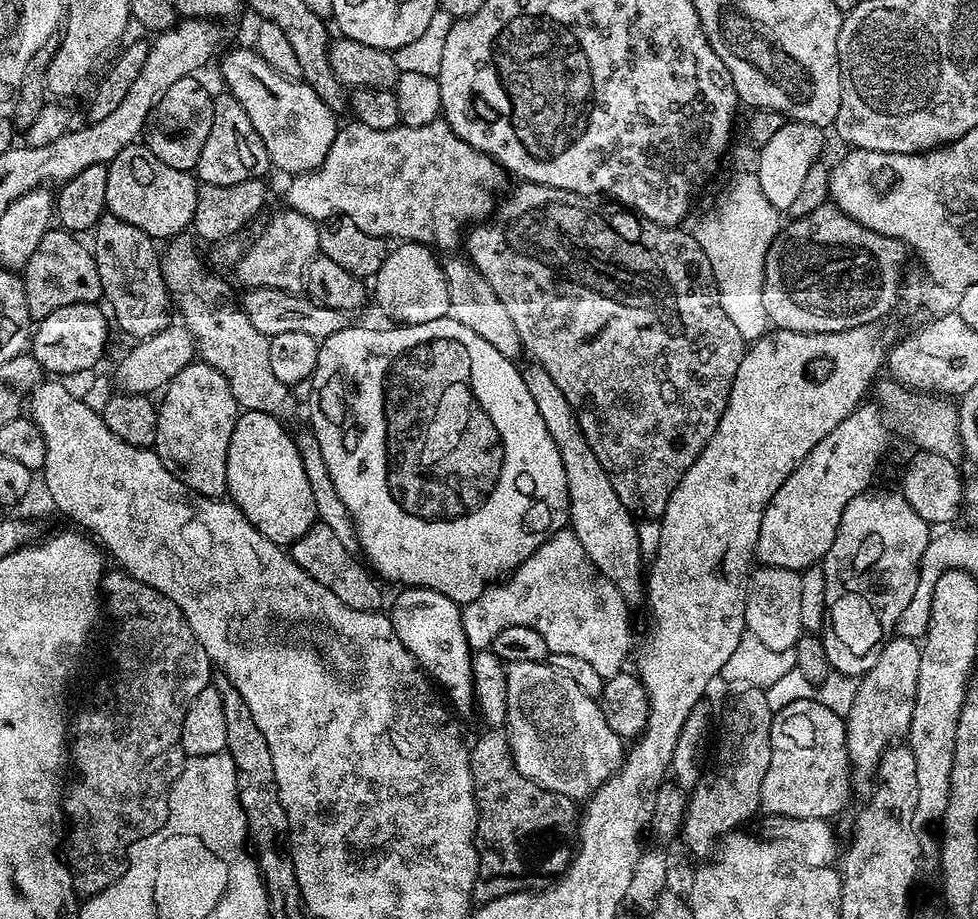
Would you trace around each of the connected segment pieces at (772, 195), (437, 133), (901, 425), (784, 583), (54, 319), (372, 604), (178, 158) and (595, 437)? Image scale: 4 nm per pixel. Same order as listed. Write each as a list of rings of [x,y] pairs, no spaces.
[[[801,120],[785,122],[782,130],[770,138],[759,149],[760,161],[754,165],[758,182],[762,186],[762,194],[770,200],[770,206],[781,210],[791,209],[794,198],[802,191],[802,182],[806,182],[806,174],[814,162],[821,159],[820,151],[824,148],[825,129],[816,124],[807,124]]]
[[[442,118],[426,126],[401,126],[390,130],[370,130],[365,124],[349,122],[345,128],[344,125],[337,127],[326,158],[314,171],[289,179],[292,181],[288,184],[287,207],[317,222],[333,219],[334,214],[347,218],[371,236],[393,236],[393,241],[412,241],[433,250],[456,248],[459,244],[461,247],[462,233],[469,227],[468,220],[484,222],[493,215],[498,200],[492,195],[503,186],[504,178],[506,172],[499,162],[462,142]]]
[[[890,376],[881,377],[875,383],[874,396],[875,392],[883,425],[886,426],[889,433],[906,438],[919,451],[935,450],[938,454],[944,455],[946,459],[955,462],[961,459],[960,414],[957,405],[951,399],[929,398],[927,393],[909,389]]]
[[[757,567],[748,578],[744,627],[747,635],[758,638],[766,646],[770,646],[770,650],[795,648],[801,633],[804,632],[800,572],[789,568]]]
[[[99,303],[62,306],[62,310],[54,310],[54,314],[48,314],[35,325],[30,355],[39,362],[45,373],[68,378],[64,376],[93,371],[91,368],[104,356],[104,347],[108,344],[108,324],[110,328],[109,317],[100,307]]]
[[[319,522],[313,524],[306,534],[302,534],[302,538],[292,543],[290,555],[294,562],[298,562],[298,566],[302,566],[302,570],[306,570],[306,574],[310,574],[310,578],[322,582],[322,586],[326,586],[326,590],[333,592],[346,606],[363,612],[374,612],[381,607],[377,577],[363,563],[360,565],[357,557],[346,550],[346,546],[342,546],[330,526]]]
[[[195,75],[178,78],[178,82],[160,96],[156,101],[154,120],[164,127],[164,132],[148,130],[142,136],[144,147],[151,150],[158,162],[166,162],[166,166],[174,166],[174,170],[183,172],[195,169],[202,146],[206,146],[206,137],[210,134],[210,122],[214,122],[213,93],[208,93],[196,79]]]
[[[527,182],[517,185],[495,209],[491,222],[481,223],[467,233],[467,259],[480,271],[482,278],[490,282],[490,287],[494,289],[494,294],[498,294],[502,306],[506,306],[510,322],[514,322],[514,330],[518,330],[523,351],[529,352],[532,355],[529,357],[541,364],[550,378],[554,378],[558,390],[566,394],[566,402],[570,402],[578,418],[578,426],[582,426],[582,434],[586,434],[586,442],[590,442],[590,450],[594,450],[598,462],[602,462],[602,470],[606,470],[614,491],[618,498],[622,498],[622,506],[626,506],[626,510],[636,518],[659,518],[663,516],[666,502],[670,502],[670,494],[674,494],[682,474],[686,474],[686,470],[694,466],[698,454],[702,454],[702,450],[710,442],[726,410],[738,366],[746,351],[746,341],[742,334],[738,334],[734,322],[726,318],[726,310],[722,310],[720,295],[716,289],[714,270],[710,270],[710,258],[702,254],[702,246],[698,246],[691,231],[683,232],[685,229],[680,226],[667,228],[644,216],[637,216],[635,212],[615,202],[599,204],[599,199],[579,196],[570,190]]]

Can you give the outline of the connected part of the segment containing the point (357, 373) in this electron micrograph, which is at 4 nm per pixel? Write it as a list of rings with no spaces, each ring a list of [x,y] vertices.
[[[449,315],[422,325],[388,327],[349,326],[319,341],[318,362],[310,377],[312,393],[308,396],[310,430],[318,438],[318,446],[322,446],[322,458],[326,458],[326,470],[330,470],[334,490],[338,490],[338,498],[342,498],[346,510],[350,510],[363,555],[368,555],[367,563],[381,577],[397,580],[400,586],[429,588],[456,604],[472,606],[479,601],[476,599],[488,583],[491,585],[513,572],[538,546],[547,542],[548,537],[569,523],[566,470],[562,468],[558,446],[554,446],[554,438],[550,438],[550,430],[546,430],[546,422],[542,422],[542,414],[538,414],[538,406],[534,406],[534,398],[530,398],[530,390],[526,390],[523,371],[498,354],[486,338],[478,338],[474,330]]]

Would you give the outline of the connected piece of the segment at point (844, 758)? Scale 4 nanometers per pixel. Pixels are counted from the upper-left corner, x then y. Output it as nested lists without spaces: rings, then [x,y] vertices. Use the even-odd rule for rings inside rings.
[[[800,700],[791,702],[784,709],[778,709],[770,726],[770,770],[762,778],[761,809],[769,816],[786,818],[818,818],[831,821],[848,804],[852,796],[854,769],[847,750],[845,717],[839,716],[822,702]]]

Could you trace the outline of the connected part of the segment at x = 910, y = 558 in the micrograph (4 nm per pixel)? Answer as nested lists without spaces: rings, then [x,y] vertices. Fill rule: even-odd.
[[[900,490],[876,491],[864,492],[848,503],[838,534],[822,561],[826,578],[826,620],[830,628],[832,624],[831,667],[837,673],[853,678],[870,671],[884,644],[897,631],[902,610],[910,606],[910,598],[914,598],[914,590],[918,590],[920,563],[930,539],[930,525],[918,516]]]

